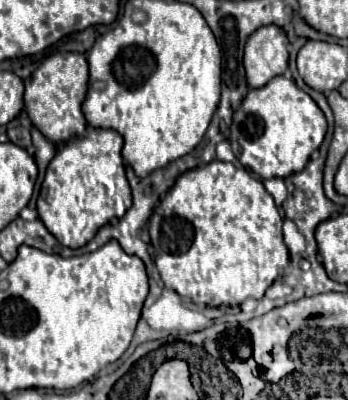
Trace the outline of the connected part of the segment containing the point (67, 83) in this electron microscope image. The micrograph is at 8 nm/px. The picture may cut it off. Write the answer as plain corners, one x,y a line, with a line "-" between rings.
57,52
43,60
43,64
31,74
25,84
25,110
35,128
51,140
71,140
83,136
87,130
85,116
81,112
81,104
89,90
89,68
87,58
75,52

